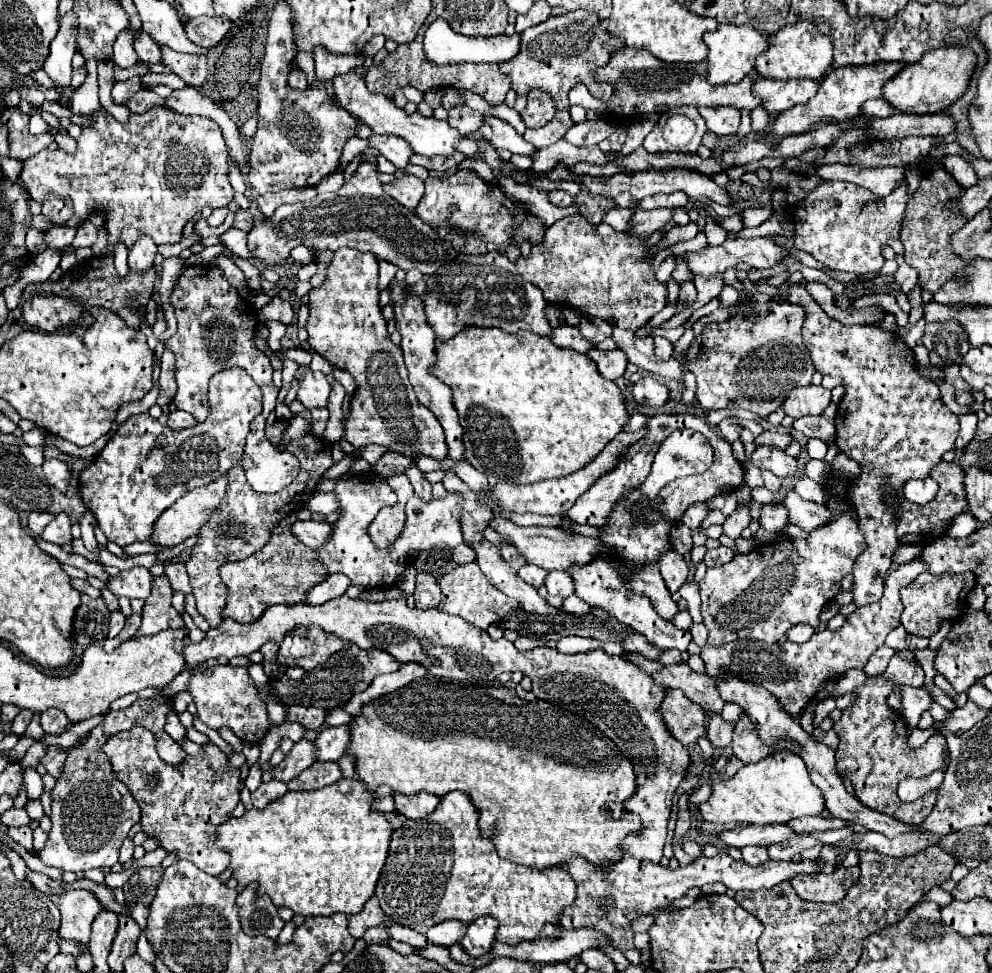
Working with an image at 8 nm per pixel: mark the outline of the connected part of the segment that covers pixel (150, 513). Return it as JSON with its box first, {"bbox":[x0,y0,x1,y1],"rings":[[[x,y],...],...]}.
{"bbox":[78,369,262,547],"rings":[[[224,369],[210,379],[210,415],[204,423],[198,423],[188,429],[170,429],[162,427],[148,413],[132,415],[126,419],[114,437],[106,443],[106,447],[88,463],[88,467],[80,473],[78,489],[84,505],[94,513],[98,527],[104,531],[108,541],[114,541],[122,547],[134,541],[148,541],[154,531],[156,519],[182,495],[186,495],[196,485],[206,485],[218,479],[222,473],[230,471],[240,459],[246,443],[246,435],[250,431],[250,423],[258,413],[262,413],[262,391],[252,381],[252,377],[244,369]]]}

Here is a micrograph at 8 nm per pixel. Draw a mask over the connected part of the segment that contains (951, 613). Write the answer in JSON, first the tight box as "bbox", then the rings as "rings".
{"bbox":[902,573,976,637],"rings":[[[922,573],[918,575],[910,585],[902,587],[902,605],[904,605],[904,613],[902,613],[902,625],[910,635],[918,635],[918,637],[932,637],[938,629],[942,621],[956,621],[962,613],[964,613],[964,605],[966,605],[966,597],[972,591],[972,587],[976,585],[976,577],[974,573],[962,573],[962,575],[928,575]]]}

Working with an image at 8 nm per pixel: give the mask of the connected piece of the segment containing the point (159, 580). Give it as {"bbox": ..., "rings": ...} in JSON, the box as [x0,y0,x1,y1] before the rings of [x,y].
{"bbox":[136,575,186,637],"rings":[[[166,575],[154,577],[154,587],[152,587],[150,597],[144,603],[142,625],[140,625],[138,633],[136,633],[136,637],[140,637],[140,635],[156,635],[156,633],[160,633],[164,629],[186,629],[186,623],[184,623],[182,615],[172,607],[172,587],[170,587],[170,581],[168,581]]]}

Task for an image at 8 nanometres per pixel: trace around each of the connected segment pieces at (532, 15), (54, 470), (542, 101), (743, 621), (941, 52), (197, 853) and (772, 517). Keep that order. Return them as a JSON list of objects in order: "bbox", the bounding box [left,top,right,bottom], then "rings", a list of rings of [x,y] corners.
[{"bbox":[516,1,550,33],"rings":[[[536,1],[528,13],[518,15],[516,31],[520,33],[520,31],[524,31],[528,27],[534,27],[534,25],[546,21],[548,17],[550,17],[550,5],[546,5],[546,1]]]},{"bbox":[42,459,70,493],"rings":[[[46,459],[46,461],[42,463],[42,469],[44,469],[46,479],[48,479],[58,491],[64,493],[66,487],[68,487],[68,479],[70,479],[66,463],[60,461],[60,459]]]},{"bbox":[522,89,556,127],"rings":[[[538,89],[530,91],[528,105],[522,113],[522,119],[524,119],[526,127],[542,127],[554,117],[554,113],[556,113],[556,107],[554,107],[548,93],[538,91]]]},{"bbox":[700,513,864,647],"rings":[[[842,513],[830,525],[812,529],[806,539],[764,545],[746,555],[736,553],[730,563],[708,569],[700,583],[702,617],[710,631],[708,643],[718,647],[738,639],[756,639],[770,645],[798,623],[816,627],[822,607],[838,593],[842,577],[850,573],[854,559],[864,549],[856,519]]]},{"bbox":[882,47,976,115],"rings":[[[944,47],[944,49],[926,51],[916,63],[906,65],[906,69],[902,69],[884,85],[882,97],[896,111],[916,113],[916,115],[940,113],[966,91],[974,67],[976,67],[976,55],[970,49]]]},{"bbox":[104,727,240,875],"rings":[[[142,727],[112,735],[104,749],[118,779],[132,791],[134,799],[140,801],[142,829],[148,835],[158,837],[166,851],[176,849],[180,859],[192,861],[198,869],[210,875],[222,873],[228,867],[230,857],[214,845],[216,827],[230,819],[230,813],[240,799],[240,771],[228,765],[226,755],[216,745],[206,745],[204,757],[188,755],[186,763],[172,767],[158,757],[154,735]]]},{"bbox":[760,503,788,531],"rings":[[[770,503],[760,509],[760,527],[766,531],[780,531],[788,523],[788,511],[782,505]]]}]

